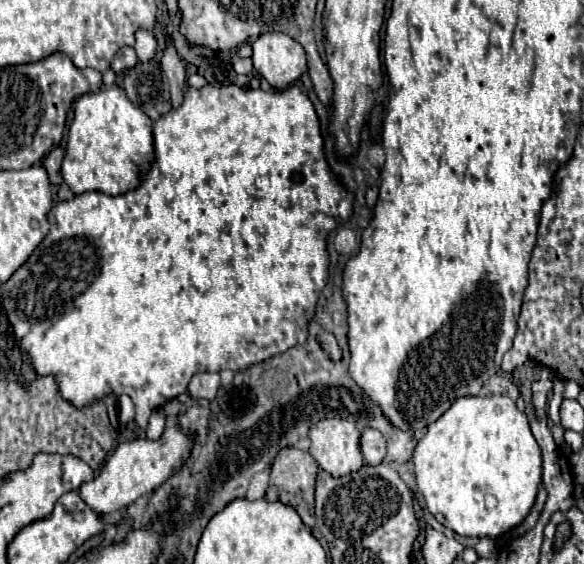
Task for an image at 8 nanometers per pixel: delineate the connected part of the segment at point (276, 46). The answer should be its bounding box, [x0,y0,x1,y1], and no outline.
[253,32,307,90]

